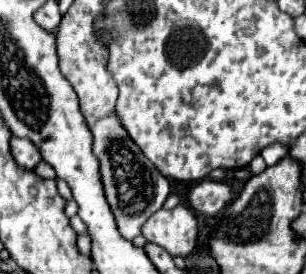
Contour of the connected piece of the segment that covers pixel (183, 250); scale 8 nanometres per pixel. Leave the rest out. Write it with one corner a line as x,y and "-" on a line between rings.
180,202
178,206
174,206
172,210
166,210
166,208
160,208
160,212
154,212
142,226
142,234
162,246
170,256
182,256
186,258
194,246
196,246
196,238
198,238
198,220
196,220
196,214
194,210
186,204
186,202

